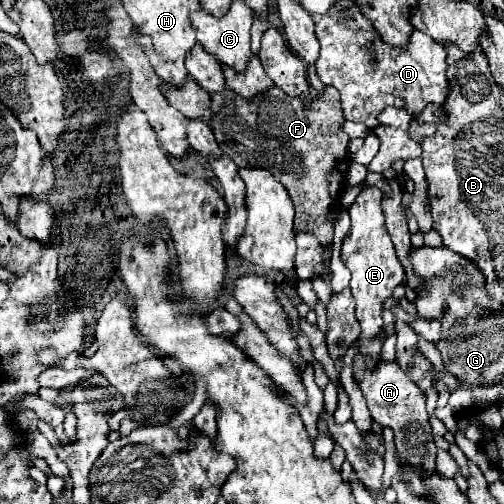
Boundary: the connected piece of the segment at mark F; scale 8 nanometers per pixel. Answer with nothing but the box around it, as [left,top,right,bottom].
[210,86,348,244]

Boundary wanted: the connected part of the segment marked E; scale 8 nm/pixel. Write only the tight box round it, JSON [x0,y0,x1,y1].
[342,186,406,368]

